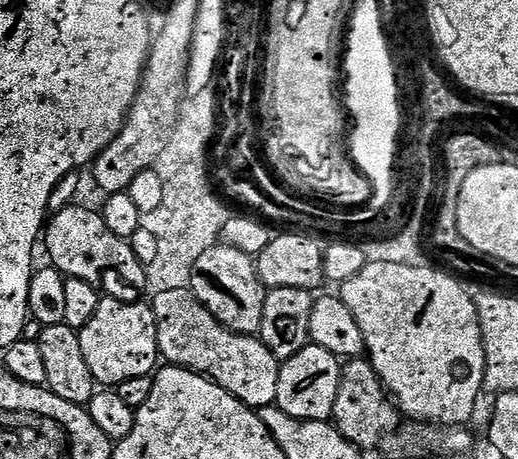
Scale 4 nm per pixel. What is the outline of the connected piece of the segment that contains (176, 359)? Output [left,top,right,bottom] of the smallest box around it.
[154,287,281,408]

